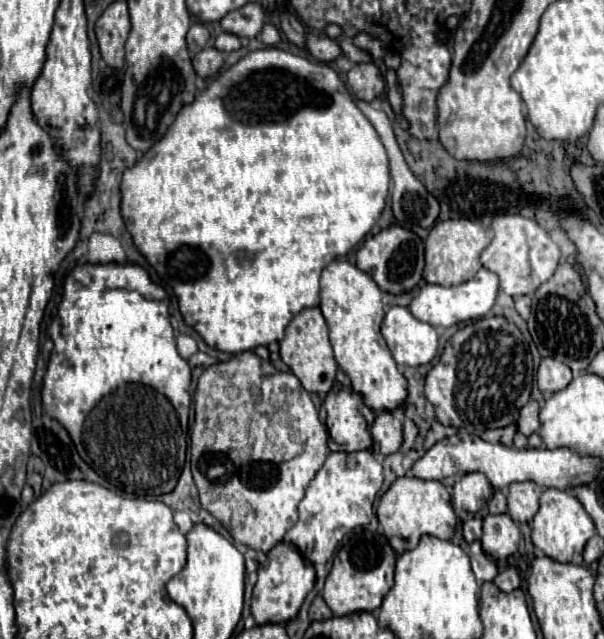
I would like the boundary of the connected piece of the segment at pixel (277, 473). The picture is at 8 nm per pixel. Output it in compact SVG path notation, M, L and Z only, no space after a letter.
M253 351L207 367L195 391L195 423L191 433L191 471L201 505L229 529L237 543L269 553L297 523L299 501L329 455L327 439L327 427L319 421L309 393L293 373L277 371Z

